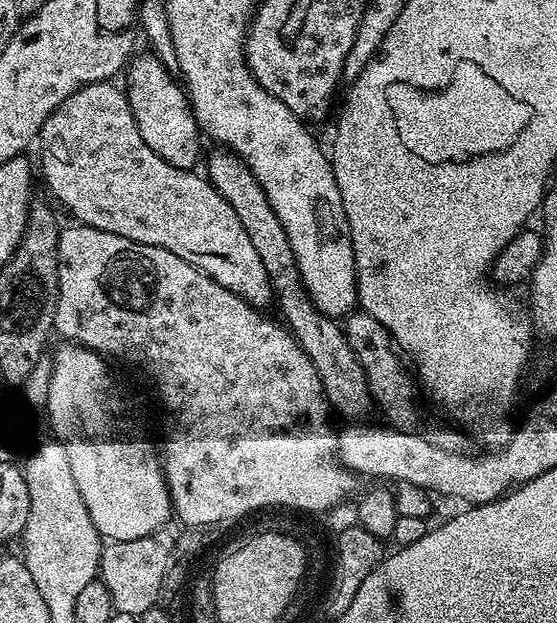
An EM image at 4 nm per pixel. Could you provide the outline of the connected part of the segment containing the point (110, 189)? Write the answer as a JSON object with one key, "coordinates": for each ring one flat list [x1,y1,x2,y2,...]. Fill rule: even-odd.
{"coordinates":[[107,80,82,86,75,94,68,96,68,100,64,100,64,104,60,104,60,108,56,108,52,112,52,116,48,116,48,120,42,125,40,135,40,146,42,142,42,174,46,177,47,188,50,189,51,195,49,194,49,197,59,207,62,205,74,217,71,219,77,220,83,226,91,226,104,232,112,232,116,236,124,236,128,240,136,240,140,244,164,248,168,252,172,252,172,256,180,256,180,260,192,264,192,268,196,268,212,280,216,280,216,284,228,288,233,294,238,294,248,305,259,308,266,308,269,302,271,305,275,301,275,296,274,289,270,287,270,277,264,268,264,263,260,261,260,255,256,253,256,247,253,246,251,238,248,237,248,232,244,232,244,224,240,224,240,216,236,216,232,204,228,204,228,200,224,200,224,196,220,196,220,192,210,183,209,178,194,170,176,168,172,164,168,164,168,160,156,156,156,152,152,152,152,148,148,148,148,144,144,144,144,136,140,136,140,132,136,128,134,113,130,111,130,101,126,99,125,93,119,87,117,90,114,85,113,81]]}

